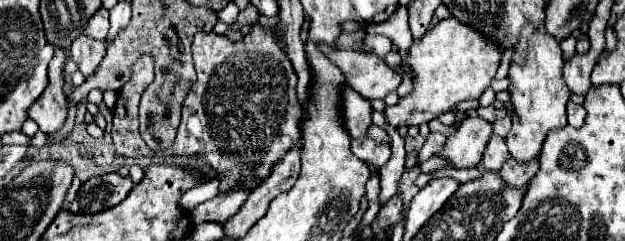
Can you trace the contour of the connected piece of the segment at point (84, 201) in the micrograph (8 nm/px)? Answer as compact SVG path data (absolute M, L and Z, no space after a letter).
M118 172L90 178L80 186L80 190L76 192L76 198L72 200L68 210L92 214L92 212L112 208L128 196L132 186L134 186L132 180L122 178Z

